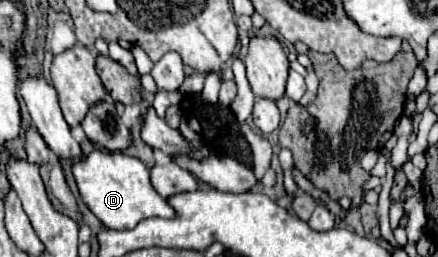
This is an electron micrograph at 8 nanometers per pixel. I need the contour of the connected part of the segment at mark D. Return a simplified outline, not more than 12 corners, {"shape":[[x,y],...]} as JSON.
{"shape":[[94,149],[72,165],[108,229],[174,217],[136,157]]}

